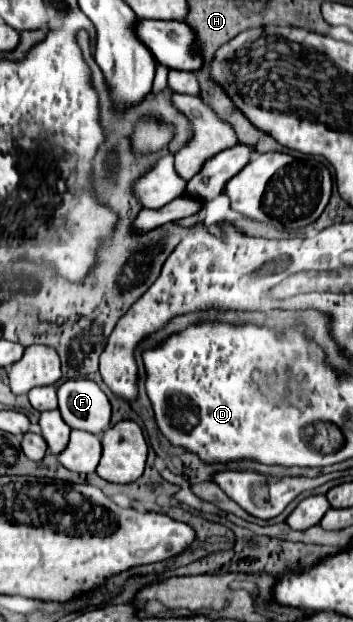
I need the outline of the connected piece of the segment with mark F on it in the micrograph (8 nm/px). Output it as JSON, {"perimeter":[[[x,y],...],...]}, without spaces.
{"perimeter":[[[66,380],[58,388],[58,408],[70,428],[98,434],[110,426],[110,402],[92,380]]]}

